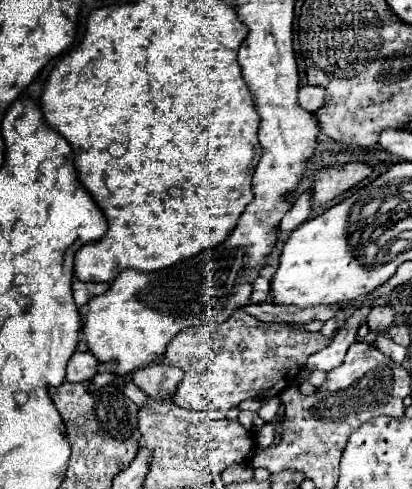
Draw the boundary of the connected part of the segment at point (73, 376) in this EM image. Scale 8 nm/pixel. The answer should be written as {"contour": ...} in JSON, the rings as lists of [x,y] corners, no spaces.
{"contour":[[[74,352],[72,358],[68,360],[66,368],[66,380],[68,382],[86,382],[92,380],[96,374],[98,360],[90,352]]]}

